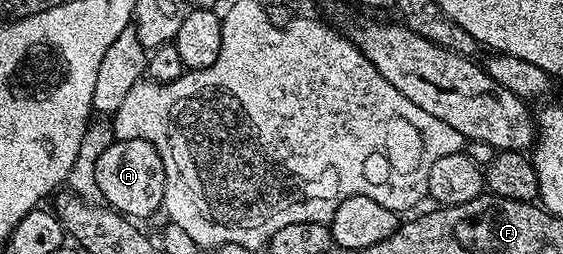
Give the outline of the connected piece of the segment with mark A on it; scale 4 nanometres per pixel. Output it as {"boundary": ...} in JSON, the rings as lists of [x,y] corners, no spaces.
{"boundary":[[[147,139],[114,140],[99,157],[95,166],[95,182],[101,192],[100,200],[130,219],[149,217],[165,203],[163,159]]]}

